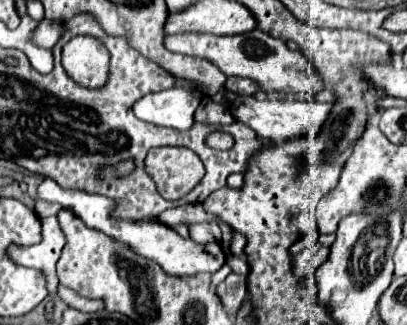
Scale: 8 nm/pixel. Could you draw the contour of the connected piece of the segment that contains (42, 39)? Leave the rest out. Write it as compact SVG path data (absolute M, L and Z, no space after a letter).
M42 20L42 22L40 22L40 26L36 28L36 32L34 32L34 38L32 38L32 40L34 40L38 46L52 48L52 46L56 44L56 40L58 40L60 32L62 32L62 22Z

